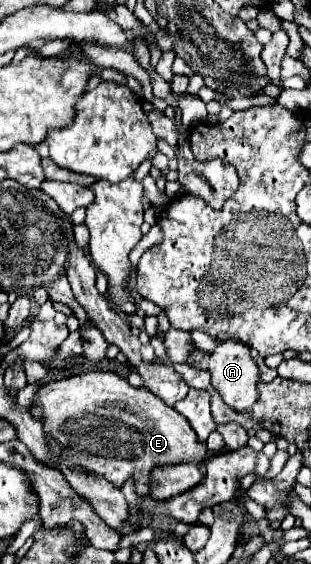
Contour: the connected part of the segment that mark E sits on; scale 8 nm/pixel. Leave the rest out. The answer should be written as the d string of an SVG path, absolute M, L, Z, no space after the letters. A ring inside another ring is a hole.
M91 371L91 373L77 373L73 377L67 377L67 379L59 379L59 381L51 381L47 383L45 387L41 387L41 391L35 395L33 403L37 403L43 411L43 427L45 427L45 435L49 435L49 441L51 441L51 447L53 447L53 453L61 457L61 463L73 467L73 465L81 465L85 467L85 471L89 473L99 473L103 475L105 479L109 479L113 485L121 487L125 479L129 477L135 477L135 489L139 495L147 495L147 485L149 485L149 471L151 467L155 465L173 465L173 463L199 463L201 459L205 459L207 455L207 447L205 443L197 443L197 435L193 435L193 429L189 427L189 421L177 413L173 407L165 405L155 393L151 393L149 389L145 387L131 387L127 383L127 379L119 377L117 373L109 373L109 371Z

